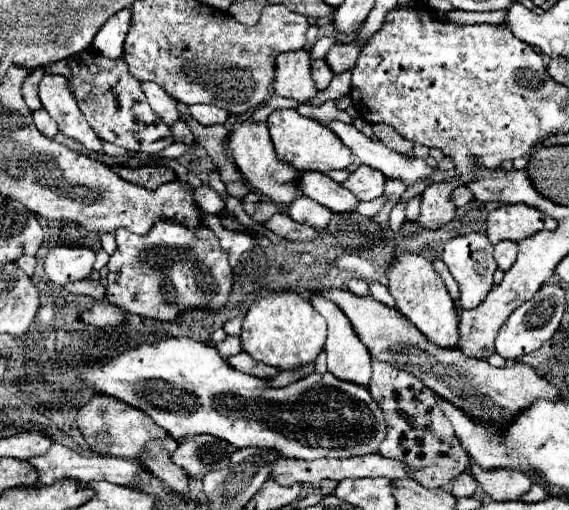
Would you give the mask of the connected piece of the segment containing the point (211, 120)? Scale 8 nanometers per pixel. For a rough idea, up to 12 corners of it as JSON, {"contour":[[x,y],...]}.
{"contour":[[191,105],[193,119],[201,125],[219,125],[227,111],[213,105]]}

